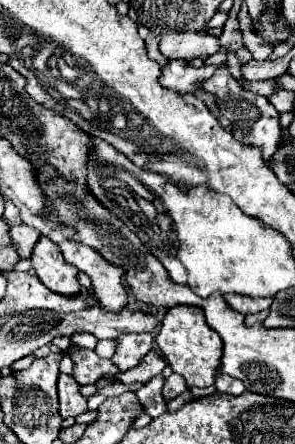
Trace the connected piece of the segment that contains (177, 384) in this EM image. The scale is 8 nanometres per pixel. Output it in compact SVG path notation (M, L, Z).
M173 372L173 374L165 380L165 386L163 386L163 398L165 398L165 402L169 402L169 400L173 400L175 396L179 396L185 388L187 388L185 380L181 380L181 376L177 376L177 374Z

